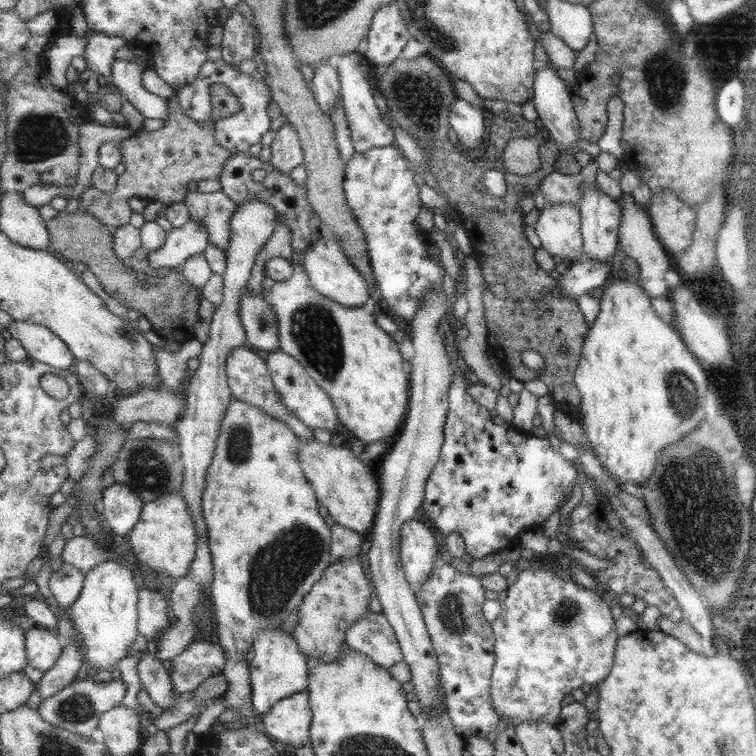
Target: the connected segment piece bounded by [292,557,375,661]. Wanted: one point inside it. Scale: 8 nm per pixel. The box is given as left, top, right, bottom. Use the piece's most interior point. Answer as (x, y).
(341, 597)

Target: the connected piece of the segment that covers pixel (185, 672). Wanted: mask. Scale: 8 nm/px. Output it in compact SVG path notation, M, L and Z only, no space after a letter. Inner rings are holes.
M197 639L179 656L171 659L172 678L176 696L182 692L197 690L207 678L224 674L226 651L218 642L215 644Z

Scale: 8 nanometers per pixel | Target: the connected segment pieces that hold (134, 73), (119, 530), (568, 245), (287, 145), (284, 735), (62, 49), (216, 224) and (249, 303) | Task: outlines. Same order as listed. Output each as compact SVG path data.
M116 59L112 64L113 80L110 85L115 86L117 92L127 100L146 118L164 120L169 116L167 99L149 92L143 86L144 59L135 60Z
M111 481L100 504L104 522L111 533L129 535L141 520L145 501L132 486Z
M546 201L534 228L541 240L541 247L552 255L571 264L587 258L579 206Z
M285 122L277 131L271 143L273 166L284 174L291 174L293 168L304 163L304 147L300 134L289 122Z
M305 689L279 701L272 712L262 717L262 724L264 733L277 741L280 747L289 744L297 750L310 743L312 718L310 691Z
M63 34L54 41L47 55L44 56L47 64L49 82L61 90L66 90L72 80L71 62L77 56L86 56L86 46L89 37L76 34Z
M222 190L209 194L187 194L184 203L190 210L190 218L202 220L209 233L210 243L216 244L221 250L228 250L230 245L230 222L238 209Z
M245 288L241 302L241 321L243 321L247 341L252 347L269 354L279 349L279 320L263 298L263 292L253 296Z

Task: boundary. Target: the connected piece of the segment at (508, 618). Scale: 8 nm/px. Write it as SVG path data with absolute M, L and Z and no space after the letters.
M536 565L529 570L518 573L517 580L506 591L506 599L502 601L501 614L492 623L492 629L496 635L496 641L494 642L496 665L494 666L492 676L492 699L498 715L507 719L507 726L514 727L520 725L523 721L543 721L554 724L559 720L563 708L561 707L561 702L563 702L563 698L567 694L580 689L583 684L590 684L590 686L599 684L608 676L608 672L613 664L613 653L616 639L618 638L615 630L613 630L613 618L609 614L609 608L597 594L593 594L589 588L576 584L575 581L562 580L554 574L554 571L542 570Z

